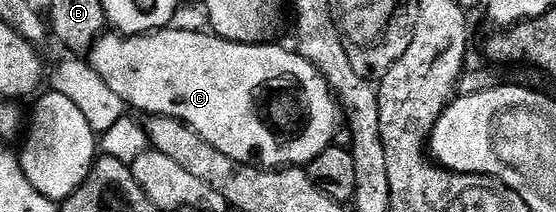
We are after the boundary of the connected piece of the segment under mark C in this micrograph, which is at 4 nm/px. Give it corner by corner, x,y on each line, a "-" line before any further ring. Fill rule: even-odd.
177,27
146,32
143,36
102,35
88,53
87,63
130,109
182,120
221,154
240,164
274,170
307,166
336,141
333,139
337,136
337,120
339,124
339,101
320,70
296,50
288,52
277,42
236,44
208,31
188,32

